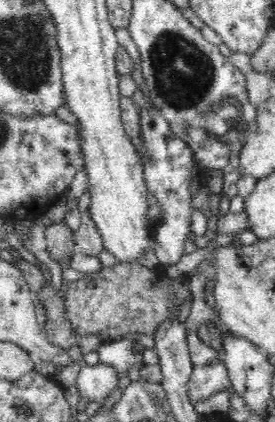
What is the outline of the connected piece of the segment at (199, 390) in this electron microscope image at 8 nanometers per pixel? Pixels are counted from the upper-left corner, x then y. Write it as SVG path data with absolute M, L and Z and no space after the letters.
M216 358L202 366L195 366L188 381L189 399L194 403L208 400L212 394L230 388L229 372L222 358Z

